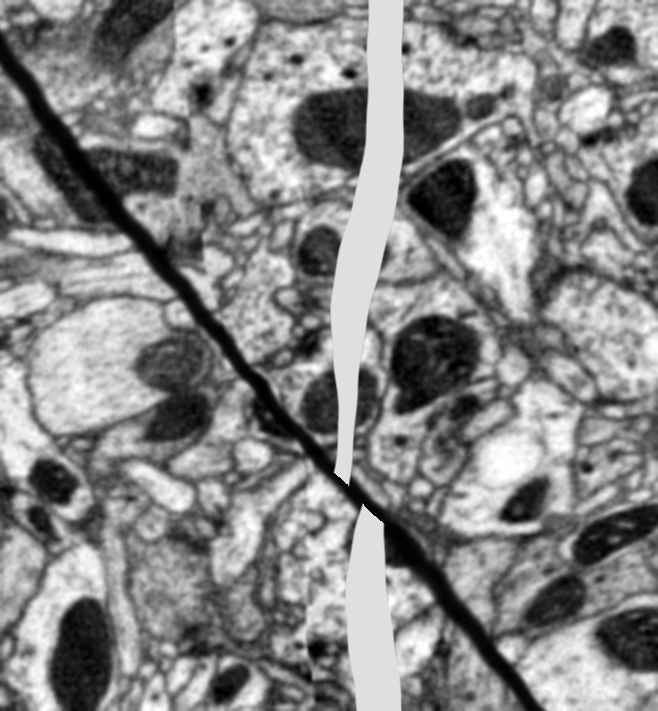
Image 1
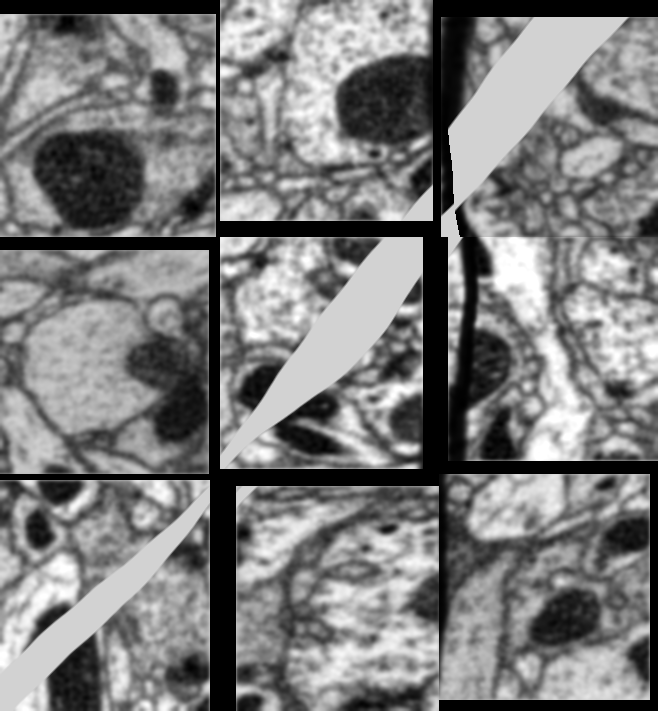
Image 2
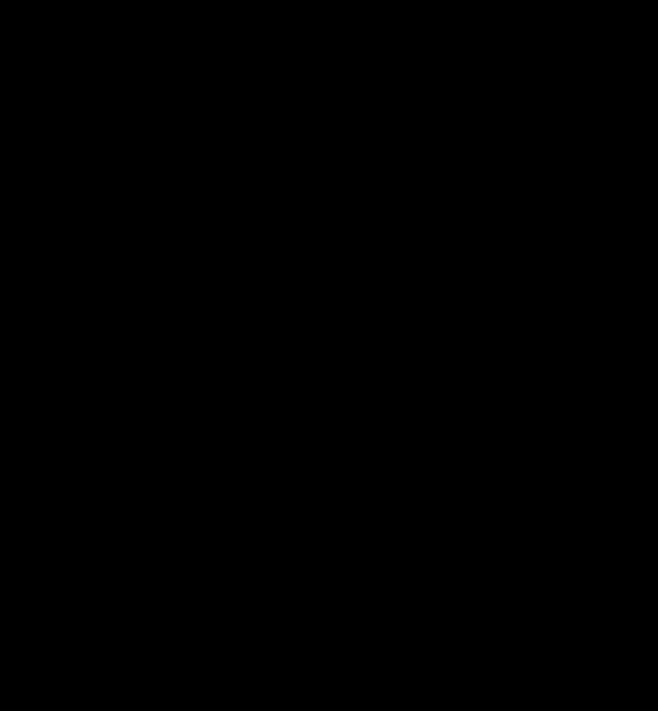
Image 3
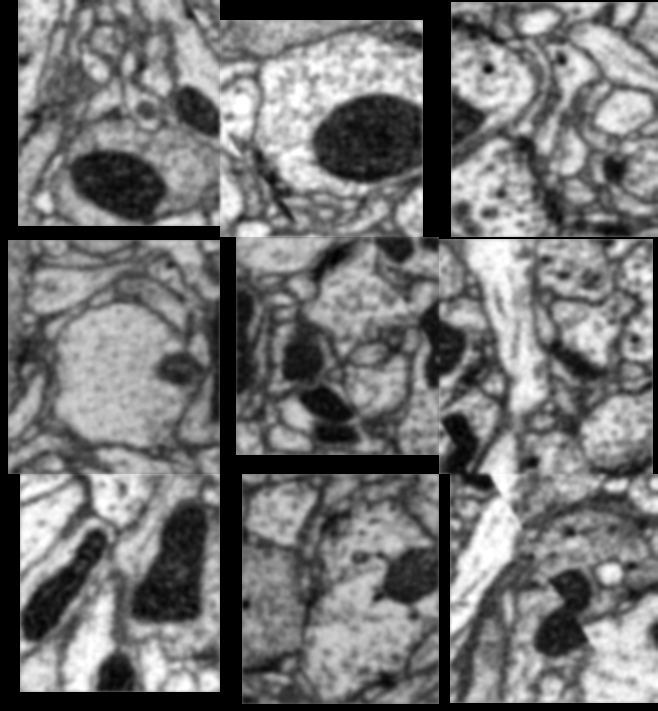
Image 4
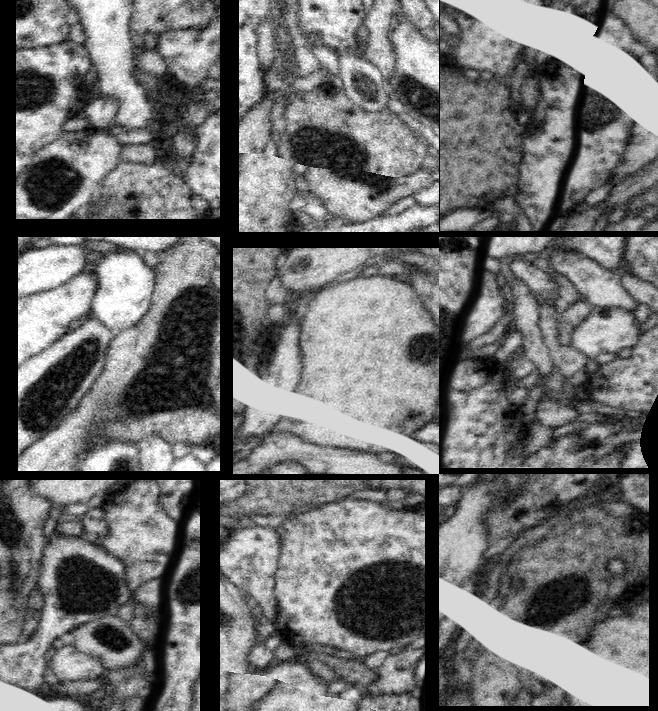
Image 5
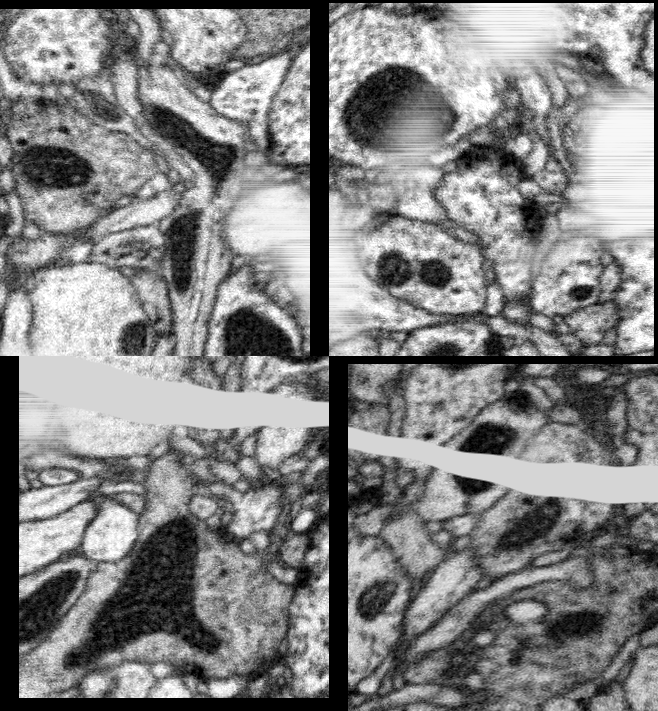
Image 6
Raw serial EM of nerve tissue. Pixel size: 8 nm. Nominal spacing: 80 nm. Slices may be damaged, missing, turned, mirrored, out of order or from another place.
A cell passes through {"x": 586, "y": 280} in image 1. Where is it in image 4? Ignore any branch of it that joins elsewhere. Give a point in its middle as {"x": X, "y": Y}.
{"x": 587, "y": 333}

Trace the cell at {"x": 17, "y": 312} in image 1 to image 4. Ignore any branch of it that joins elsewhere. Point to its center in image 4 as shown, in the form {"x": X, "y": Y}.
{"x": 55, "y": 290}

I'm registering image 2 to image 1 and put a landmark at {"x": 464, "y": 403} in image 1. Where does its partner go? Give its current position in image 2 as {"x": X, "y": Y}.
{"x": 506, "y": 402}

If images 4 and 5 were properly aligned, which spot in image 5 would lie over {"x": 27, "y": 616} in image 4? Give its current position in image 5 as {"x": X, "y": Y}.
{"x": 28, "y": 408}

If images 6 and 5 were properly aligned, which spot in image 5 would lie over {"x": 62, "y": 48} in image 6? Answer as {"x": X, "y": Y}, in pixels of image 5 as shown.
{"x": 337, "y": 32}

